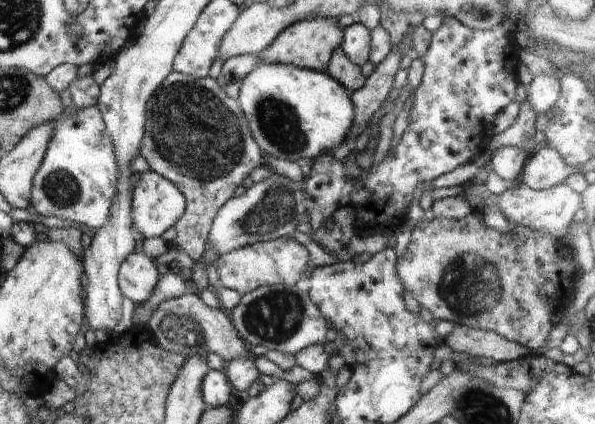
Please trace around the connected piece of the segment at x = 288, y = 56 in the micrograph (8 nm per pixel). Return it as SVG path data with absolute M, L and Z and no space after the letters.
M309 18L282 30L275 40L264 50L260 56L260 63L293 65L302 69L311 69L326 72L332 52L341 46L343 29L339 28L336 20L328 18Z

